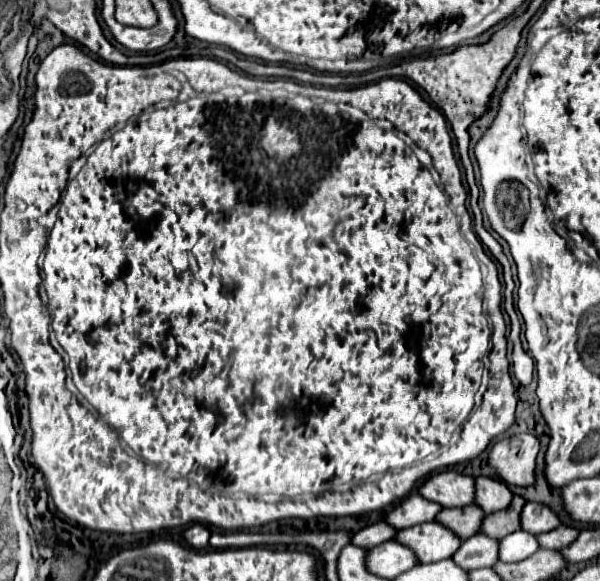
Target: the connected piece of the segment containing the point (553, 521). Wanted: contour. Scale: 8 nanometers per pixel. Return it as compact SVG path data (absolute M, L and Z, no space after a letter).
M526 502L520 514L520 526L526 532L532 534L542 534L542 532L550 532L552 528L560 526L560 518L556 512L552 512L546 504L540 502Z

